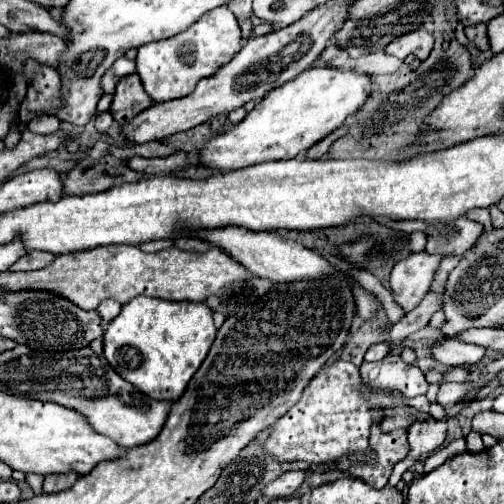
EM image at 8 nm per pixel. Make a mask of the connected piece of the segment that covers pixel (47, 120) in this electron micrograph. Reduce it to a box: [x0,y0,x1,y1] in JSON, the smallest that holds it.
[27,115,60,134]

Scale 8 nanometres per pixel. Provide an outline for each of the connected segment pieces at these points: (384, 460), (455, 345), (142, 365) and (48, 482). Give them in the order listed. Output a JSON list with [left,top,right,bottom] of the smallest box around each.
[[364,425,410,489],[432,341,484,367],[104,297,216,401],[42,473,76,493]]

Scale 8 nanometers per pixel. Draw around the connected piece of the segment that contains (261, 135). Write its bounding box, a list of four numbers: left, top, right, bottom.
[200,65,372,171]

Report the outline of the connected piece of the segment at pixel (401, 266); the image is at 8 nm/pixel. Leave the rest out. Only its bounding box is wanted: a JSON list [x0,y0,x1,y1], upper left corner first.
[390,251,442,311]

